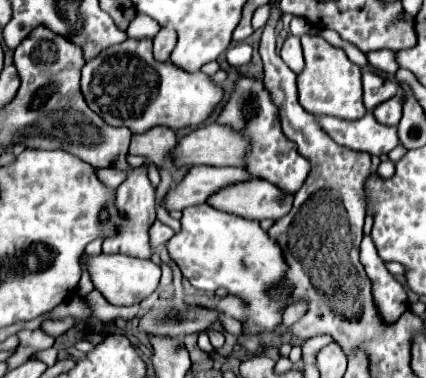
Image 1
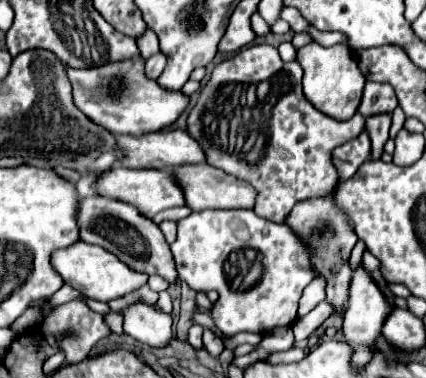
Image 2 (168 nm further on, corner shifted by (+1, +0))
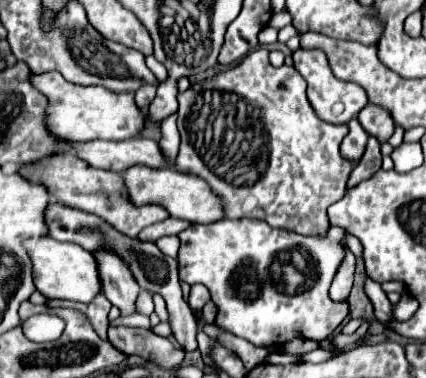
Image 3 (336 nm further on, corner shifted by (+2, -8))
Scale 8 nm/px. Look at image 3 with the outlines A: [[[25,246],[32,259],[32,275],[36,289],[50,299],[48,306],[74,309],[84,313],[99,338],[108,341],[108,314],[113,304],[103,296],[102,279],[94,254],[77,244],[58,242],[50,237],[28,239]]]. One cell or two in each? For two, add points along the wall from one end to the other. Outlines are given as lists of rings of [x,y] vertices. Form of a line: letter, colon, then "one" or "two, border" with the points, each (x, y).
A: two, border (102, 295), (99, 294), (88, 303), (62, 298), (52, 298), (50, 300)

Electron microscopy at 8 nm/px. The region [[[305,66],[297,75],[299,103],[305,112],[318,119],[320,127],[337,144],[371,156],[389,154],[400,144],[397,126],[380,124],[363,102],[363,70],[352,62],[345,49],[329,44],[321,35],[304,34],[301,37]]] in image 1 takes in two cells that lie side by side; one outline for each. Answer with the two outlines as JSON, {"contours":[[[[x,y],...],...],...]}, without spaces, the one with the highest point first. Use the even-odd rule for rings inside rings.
{"contours":[[[[304,34],[301,37],[305,66],[297,75],[299,103],[305,112],[319,119],[322,116],[344,120],[358,120],[367,109],[363,102],[363,70],[352,62],[345,49],[329,44],[321,35]]],[[[370,111],[358,120],[322,116],[318,123],[337,144],[371,156],[389,154],[400,144],[397,126],[380,124]]]]}

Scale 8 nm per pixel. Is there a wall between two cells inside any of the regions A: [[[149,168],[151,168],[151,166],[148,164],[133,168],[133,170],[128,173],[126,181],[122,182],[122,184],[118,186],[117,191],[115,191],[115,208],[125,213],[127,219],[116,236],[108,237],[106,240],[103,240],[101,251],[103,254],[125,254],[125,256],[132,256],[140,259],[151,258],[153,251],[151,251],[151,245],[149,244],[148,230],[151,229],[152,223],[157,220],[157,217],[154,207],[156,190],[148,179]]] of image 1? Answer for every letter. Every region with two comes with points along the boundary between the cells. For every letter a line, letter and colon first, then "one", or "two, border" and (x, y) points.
A: one

